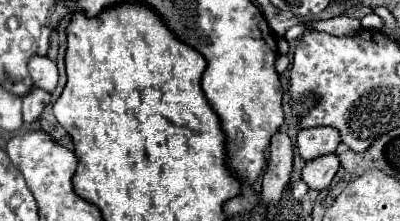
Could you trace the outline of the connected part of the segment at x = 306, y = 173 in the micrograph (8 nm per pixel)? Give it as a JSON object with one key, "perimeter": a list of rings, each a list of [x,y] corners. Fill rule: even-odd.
{"perimeter":[[[334,154],[314,158],[312,162],[306,162],[306,166],[302,170],[302,180],[312,190],[324,190],[332,182],[338,168],[340,168],[340,162],[338,162],[338,158]]]}

